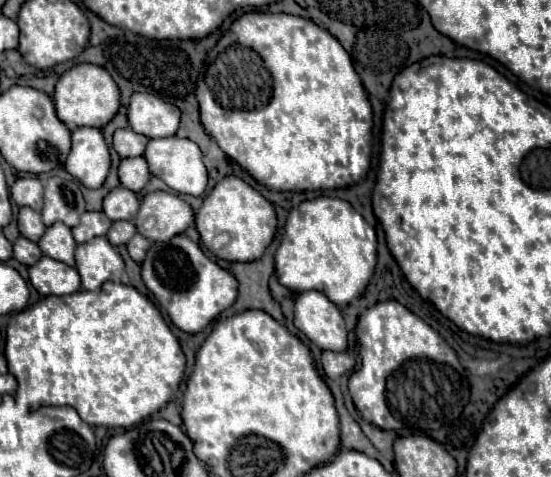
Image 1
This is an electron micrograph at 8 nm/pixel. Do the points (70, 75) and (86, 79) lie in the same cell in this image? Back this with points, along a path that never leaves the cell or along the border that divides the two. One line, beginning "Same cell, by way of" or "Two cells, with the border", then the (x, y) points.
Same cell, by way of (80, 84)

